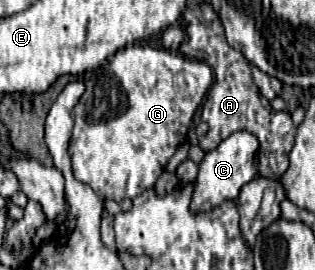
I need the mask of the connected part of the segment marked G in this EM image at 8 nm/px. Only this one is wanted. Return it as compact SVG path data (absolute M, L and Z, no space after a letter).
M129 45L119 49L99 71L85 83L87 89L73 109L75 127L71 131L69 155L73 161L73 175L77 181L89 185L101 201L135 199L145 189L151 189L165 171L167 161L175 149L185 141L191 119L201 105L207 89L213 83L211 67L207 63L187 59L161 47Z

